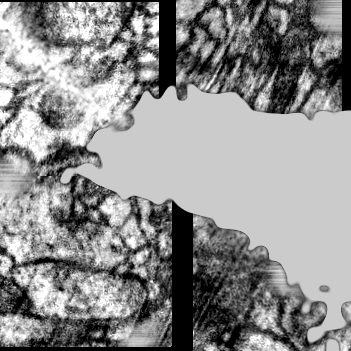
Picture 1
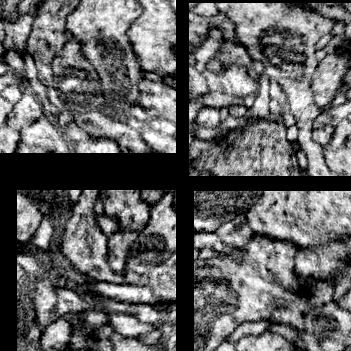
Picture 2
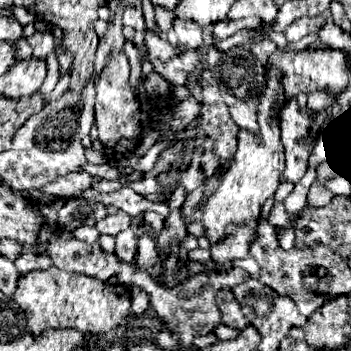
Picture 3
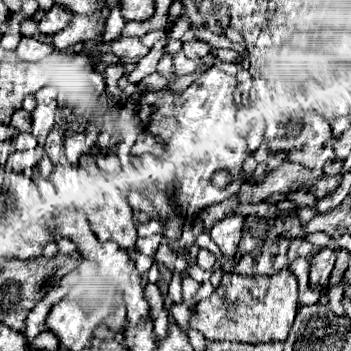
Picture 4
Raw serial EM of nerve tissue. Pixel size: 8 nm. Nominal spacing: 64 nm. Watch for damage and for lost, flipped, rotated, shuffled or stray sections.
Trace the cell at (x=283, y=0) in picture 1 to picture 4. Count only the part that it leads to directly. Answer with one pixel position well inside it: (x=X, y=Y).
(x=57, y=19)

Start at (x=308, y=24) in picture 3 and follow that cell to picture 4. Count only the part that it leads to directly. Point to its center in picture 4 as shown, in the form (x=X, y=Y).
(x=30, y=51)

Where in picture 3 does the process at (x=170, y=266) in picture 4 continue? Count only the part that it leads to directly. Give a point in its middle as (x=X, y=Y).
(x=146, y=253)

